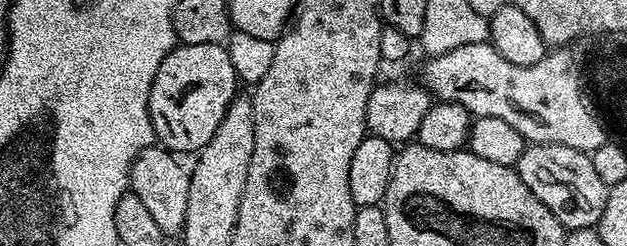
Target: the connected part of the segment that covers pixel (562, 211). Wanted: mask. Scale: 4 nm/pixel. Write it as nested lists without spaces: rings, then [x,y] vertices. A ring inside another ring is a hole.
[[[530,144],[523,147],[516,170],[524,186],[528,186],[528,190],[532,190],[532,194],[556,214],[563,228],[594,228],[600,214],[604,214],[608,185],[600,182],[600,174],[596,174],[587,153],[572,150],[572,146]]]

